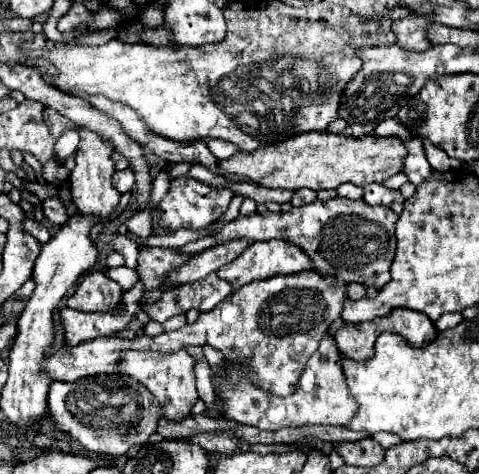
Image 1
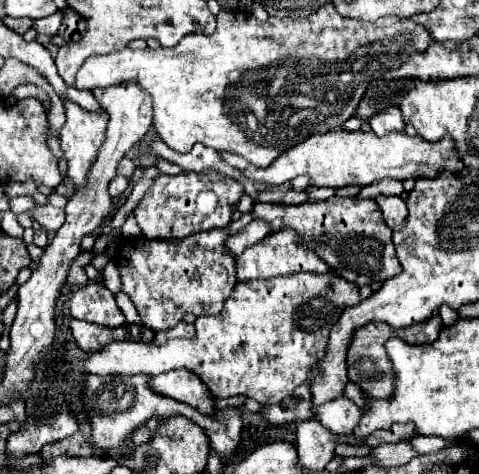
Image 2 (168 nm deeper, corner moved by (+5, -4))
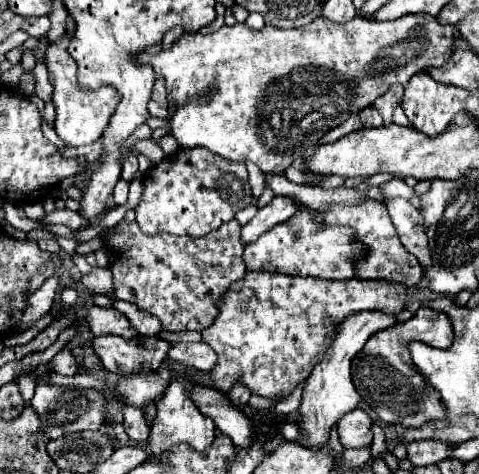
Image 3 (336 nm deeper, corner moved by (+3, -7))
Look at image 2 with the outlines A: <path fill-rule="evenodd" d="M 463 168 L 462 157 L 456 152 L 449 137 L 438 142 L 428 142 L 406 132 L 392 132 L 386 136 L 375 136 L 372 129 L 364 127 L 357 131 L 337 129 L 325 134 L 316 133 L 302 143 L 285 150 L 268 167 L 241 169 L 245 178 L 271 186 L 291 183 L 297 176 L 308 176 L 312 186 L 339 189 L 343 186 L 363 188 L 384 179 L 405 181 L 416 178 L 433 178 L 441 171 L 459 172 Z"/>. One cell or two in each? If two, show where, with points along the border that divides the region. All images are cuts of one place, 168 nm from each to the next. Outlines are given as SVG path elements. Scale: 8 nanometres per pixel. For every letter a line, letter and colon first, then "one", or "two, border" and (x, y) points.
A: one

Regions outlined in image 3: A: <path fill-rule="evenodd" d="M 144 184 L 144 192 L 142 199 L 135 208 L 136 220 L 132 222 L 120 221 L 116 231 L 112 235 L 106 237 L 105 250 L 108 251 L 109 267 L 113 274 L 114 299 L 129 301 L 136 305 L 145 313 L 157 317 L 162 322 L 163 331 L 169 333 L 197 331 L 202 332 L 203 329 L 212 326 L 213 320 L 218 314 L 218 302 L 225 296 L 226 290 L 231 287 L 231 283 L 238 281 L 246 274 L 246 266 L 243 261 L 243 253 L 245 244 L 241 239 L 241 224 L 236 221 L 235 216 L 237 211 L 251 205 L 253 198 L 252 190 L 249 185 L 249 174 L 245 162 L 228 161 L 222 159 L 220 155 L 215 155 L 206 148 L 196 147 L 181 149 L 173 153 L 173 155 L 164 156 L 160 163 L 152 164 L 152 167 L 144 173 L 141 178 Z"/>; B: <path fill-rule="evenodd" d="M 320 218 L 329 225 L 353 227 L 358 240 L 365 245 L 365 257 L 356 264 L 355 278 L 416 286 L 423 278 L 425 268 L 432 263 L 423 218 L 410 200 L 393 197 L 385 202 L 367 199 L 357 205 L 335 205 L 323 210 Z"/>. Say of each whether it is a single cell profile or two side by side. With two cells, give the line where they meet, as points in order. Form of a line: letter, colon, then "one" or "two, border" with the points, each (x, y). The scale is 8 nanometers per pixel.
A: two, border (234, 219), (231, 218), (201, 236), (176, 235), (167, 232), (145, 234), (135, 220)
B: two, border (385, 202), (384, 205), (387, 208), (399, 241), (424, 268)

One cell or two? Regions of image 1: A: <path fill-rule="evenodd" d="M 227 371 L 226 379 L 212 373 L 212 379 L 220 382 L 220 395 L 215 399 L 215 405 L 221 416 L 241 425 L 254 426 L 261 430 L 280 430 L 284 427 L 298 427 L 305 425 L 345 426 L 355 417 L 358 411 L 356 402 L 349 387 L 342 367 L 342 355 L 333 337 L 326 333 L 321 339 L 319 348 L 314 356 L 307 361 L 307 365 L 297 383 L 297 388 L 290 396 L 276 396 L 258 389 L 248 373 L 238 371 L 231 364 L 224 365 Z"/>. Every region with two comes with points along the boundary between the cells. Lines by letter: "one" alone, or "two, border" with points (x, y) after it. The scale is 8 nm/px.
A: one

